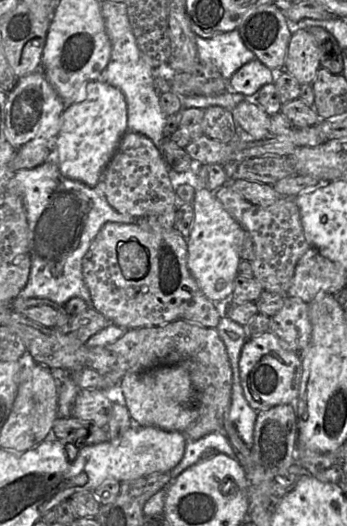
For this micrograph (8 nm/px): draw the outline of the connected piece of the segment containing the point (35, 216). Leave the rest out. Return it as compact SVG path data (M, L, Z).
M55 141L50 144L48 161L32 169L16 171L16 180L27 214L31 259L29 280L21 296L45 298L62 306L71 298L79 297L92 307L83 277L83 259L91 244L107 222L136 224L136 220L144 217L116 211L107 200L104 178L90 187L65 177L59 169Z

